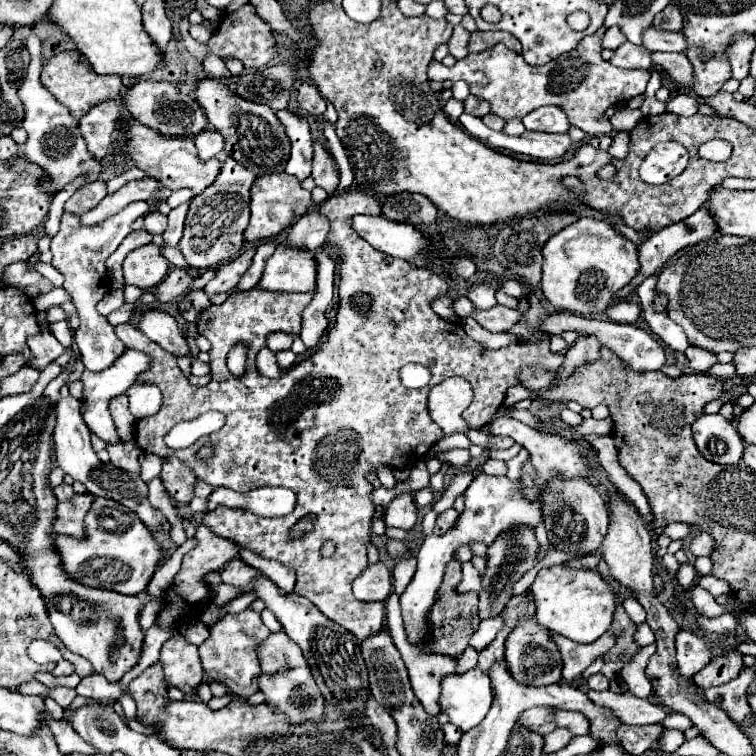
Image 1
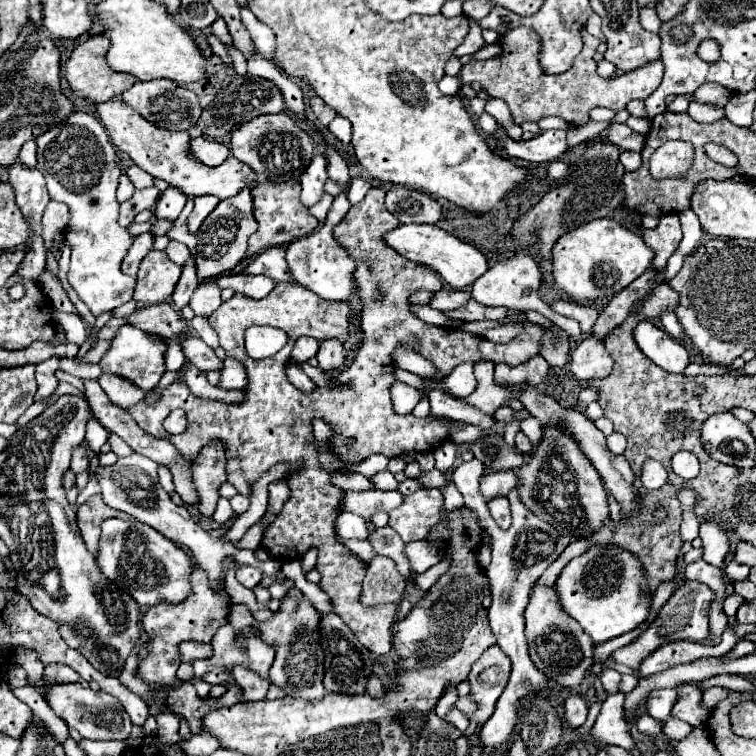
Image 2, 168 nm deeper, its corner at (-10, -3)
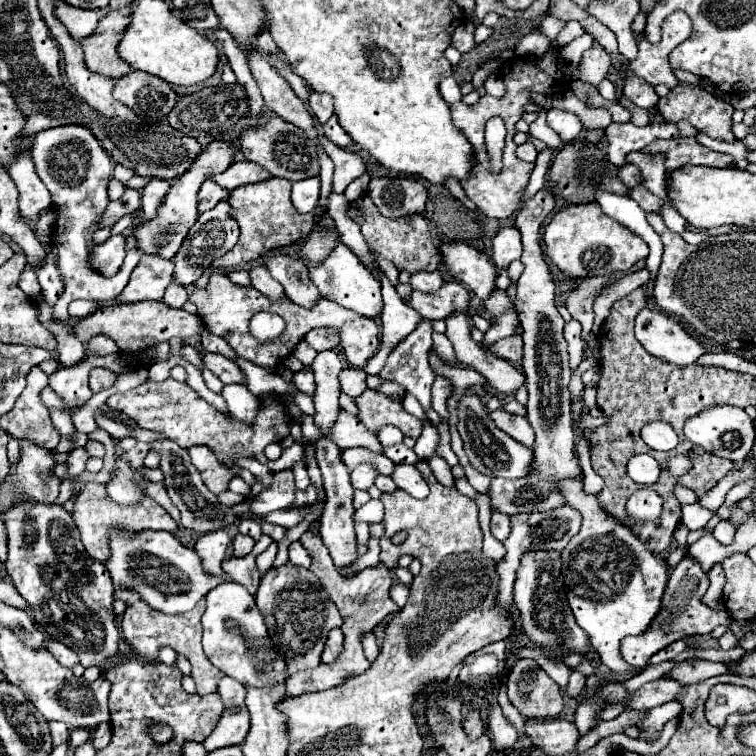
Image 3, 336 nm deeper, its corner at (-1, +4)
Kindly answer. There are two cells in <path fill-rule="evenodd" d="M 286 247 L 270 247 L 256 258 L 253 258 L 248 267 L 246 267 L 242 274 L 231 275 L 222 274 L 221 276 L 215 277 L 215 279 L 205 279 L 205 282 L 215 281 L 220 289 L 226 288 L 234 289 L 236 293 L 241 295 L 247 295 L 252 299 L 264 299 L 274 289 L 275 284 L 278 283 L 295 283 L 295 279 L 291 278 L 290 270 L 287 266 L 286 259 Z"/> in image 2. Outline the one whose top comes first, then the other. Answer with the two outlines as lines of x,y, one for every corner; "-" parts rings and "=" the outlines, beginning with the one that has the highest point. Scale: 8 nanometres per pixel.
270,247
256,258
253,258
243,274
266,275
270,279
278,283
295,283
295,279
291,278
290,270
287,266
286,247
=
222,274
215,277
215,279
205,279
205,282
215,281
220,289
226,288
234,289
236,293
241,295
247,295
252,299
264,299
274,289
276,281
270,279
266,275
231,275

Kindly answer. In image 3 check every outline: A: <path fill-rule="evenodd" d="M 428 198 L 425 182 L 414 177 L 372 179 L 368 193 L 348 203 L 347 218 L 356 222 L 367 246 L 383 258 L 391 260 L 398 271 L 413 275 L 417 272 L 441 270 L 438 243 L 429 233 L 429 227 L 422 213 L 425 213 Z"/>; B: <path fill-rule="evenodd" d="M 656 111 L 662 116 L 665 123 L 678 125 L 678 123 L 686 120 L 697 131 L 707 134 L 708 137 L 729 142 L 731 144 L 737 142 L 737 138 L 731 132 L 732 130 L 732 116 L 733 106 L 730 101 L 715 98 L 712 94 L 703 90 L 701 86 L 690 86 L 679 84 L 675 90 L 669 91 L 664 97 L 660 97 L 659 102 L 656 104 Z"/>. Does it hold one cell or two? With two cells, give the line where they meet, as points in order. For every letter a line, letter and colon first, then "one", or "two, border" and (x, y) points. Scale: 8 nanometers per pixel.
A: two, border (368, 192), (372, 203), (386, 217), (401, 217), (413, 213), (421, 214)
B: one

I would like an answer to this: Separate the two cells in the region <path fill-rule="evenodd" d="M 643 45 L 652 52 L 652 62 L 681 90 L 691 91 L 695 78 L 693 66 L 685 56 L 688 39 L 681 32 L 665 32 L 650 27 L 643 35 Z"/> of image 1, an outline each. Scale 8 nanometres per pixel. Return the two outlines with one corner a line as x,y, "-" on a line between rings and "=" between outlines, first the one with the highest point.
650,27
644,32
643,45
652,53
685,53
688,39
681,32
665,32
=
653,53
653,65
663,70
663,75
675,82
681,90
691,91
695,78
693,66
685,53

